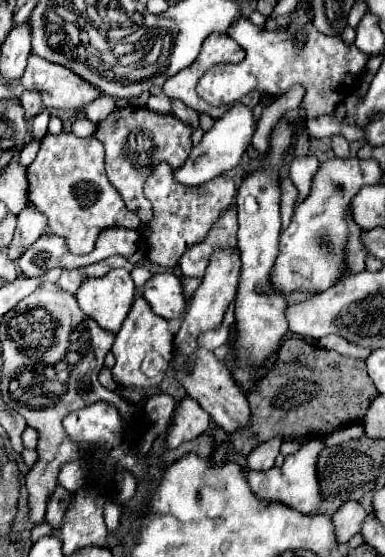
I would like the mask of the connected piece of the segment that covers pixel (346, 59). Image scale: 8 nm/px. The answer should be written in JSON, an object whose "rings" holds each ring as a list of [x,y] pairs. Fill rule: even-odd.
{"rings":[[[245,16],[237,18],[229,26],[227,34],[239,42],[247,56],[239,64],[217,64],[201,76],[197,92],[205,102],[215,106],[233,104],[251,90],[259,90],[269,96],[281,96],[291,86],[303,84],[307,90],[303,106],[307,108],[309,118],[333,114],[337,102],[341,102],[355,90],[361,68],[365,68],[365,62],[369,58],[361,54],[355,46],[347,46],[339,36],[325,36],[317,32],[313,24],[309,24],[307,44],[301,50],[293,46],[293,34],[289,34],[287,28],[273,32],[251,24],[251,20]]]}

